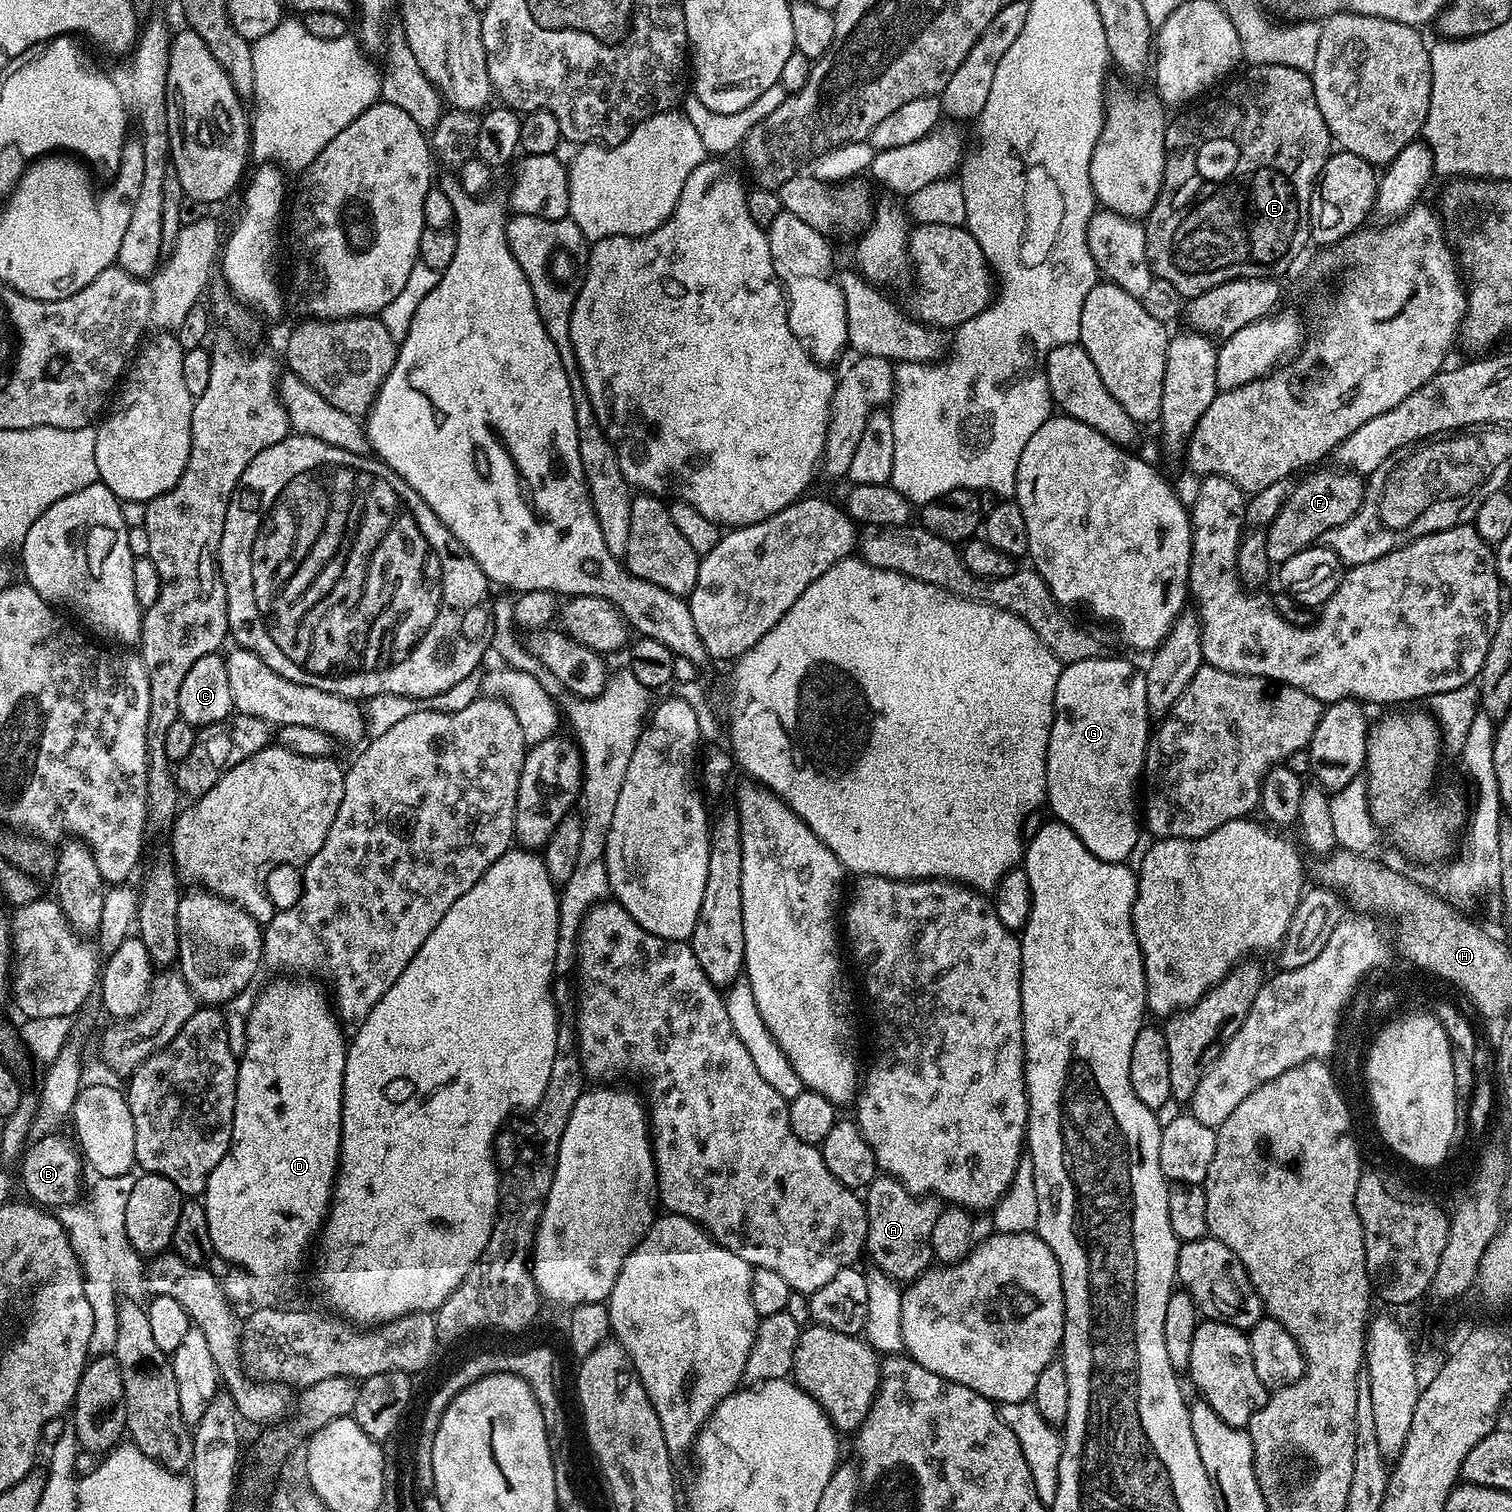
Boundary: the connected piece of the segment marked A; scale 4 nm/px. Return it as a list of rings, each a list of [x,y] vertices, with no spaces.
[[[880,1174],[866,1189],[866,1207],[866,1252],[867,1255],[872,1255],[872,1260],[876,1263],[873,1265],[897,1282],[911,1282],[921,1273],[927,1272],[934,1260],[930,1234],[934,1234],[934,1222],[940,1213],[941,1201],[936,1198],[913,1196],[907,1186],[896,1177]]]

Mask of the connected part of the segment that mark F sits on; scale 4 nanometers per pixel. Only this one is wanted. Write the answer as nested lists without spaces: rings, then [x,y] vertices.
[[[1347,470],[1316,472],[1300,485],[1293,487],[1288,500],[1267,525],[1266,554],[1273,565],[1279,566],[1304,548],[1310,548],[1330,530],[1340,528],[1347,520],[1361,511],[1364,500],[1364,484],[1359,475]]]

